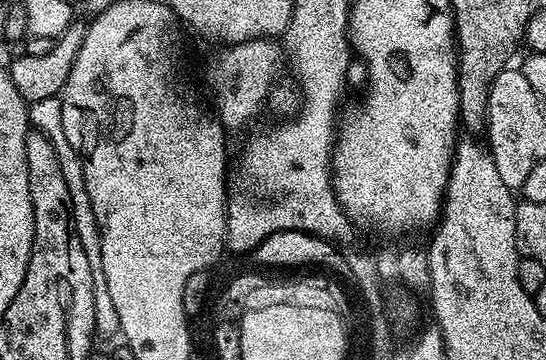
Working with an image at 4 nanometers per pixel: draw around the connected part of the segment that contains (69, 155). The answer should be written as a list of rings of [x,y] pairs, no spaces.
[[[60,97],[38,99],[28,106],[29,122],[39,132],[45,133],[54,143],[54,151],[58,154],[58,167],[62,167],[62,175],[66,179],[66,187],[70,187],[72,200],[72,224],[76,226],[76,234],[82,243],[82,251],[86,251],[86,263],[90,263],[90,275],[94,287],[94,319],[96,320],[96,333],[99,336],[112,337],[120,333],[118,311],[114,311],[114,302],[110,299],[110,291],[106,285],[106,271],[102,269],[102,247],[100,246],[100,228],[94,219],[94,207],[90,207],[90,195],[86,195],[86,179],[84,178],[84,161],[70,147],[70,139],[66,139],[66,127],[62,127],[62,103]]]

